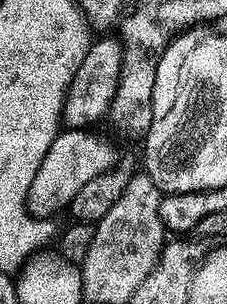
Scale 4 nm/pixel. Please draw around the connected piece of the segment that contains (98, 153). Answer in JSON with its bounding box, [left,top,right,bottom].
[30,130,119,214]

